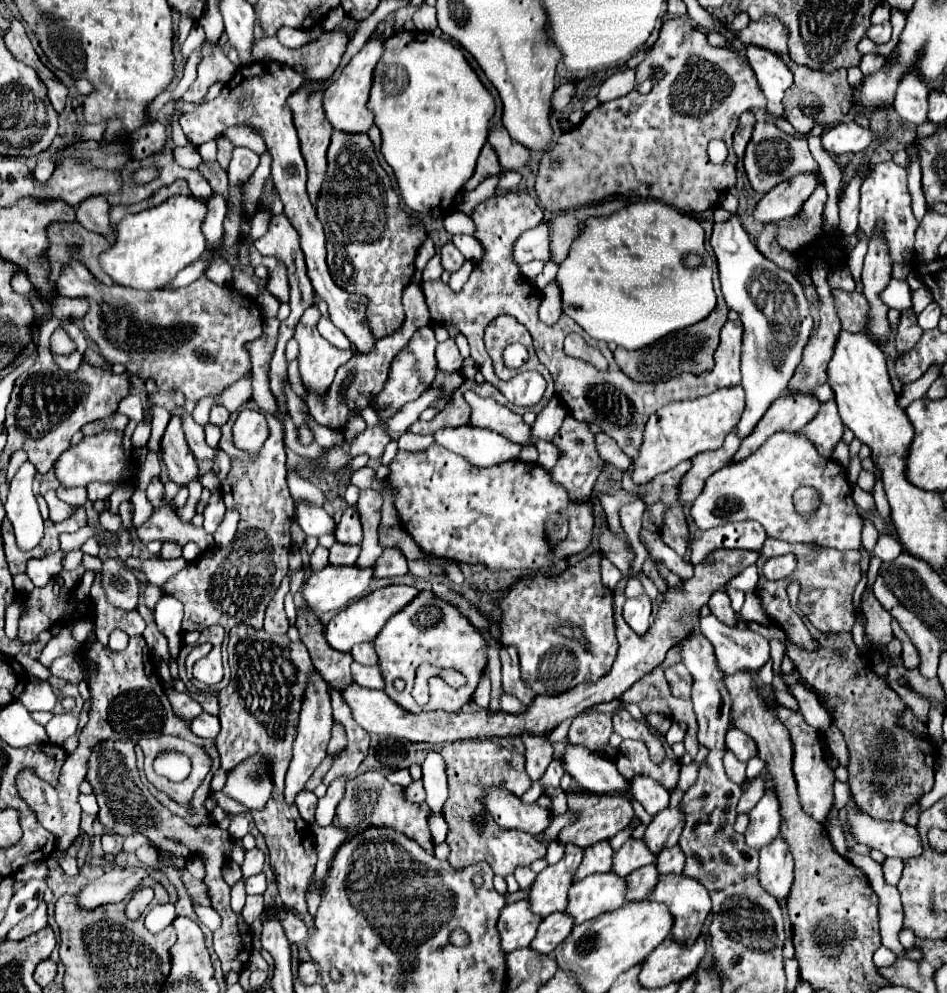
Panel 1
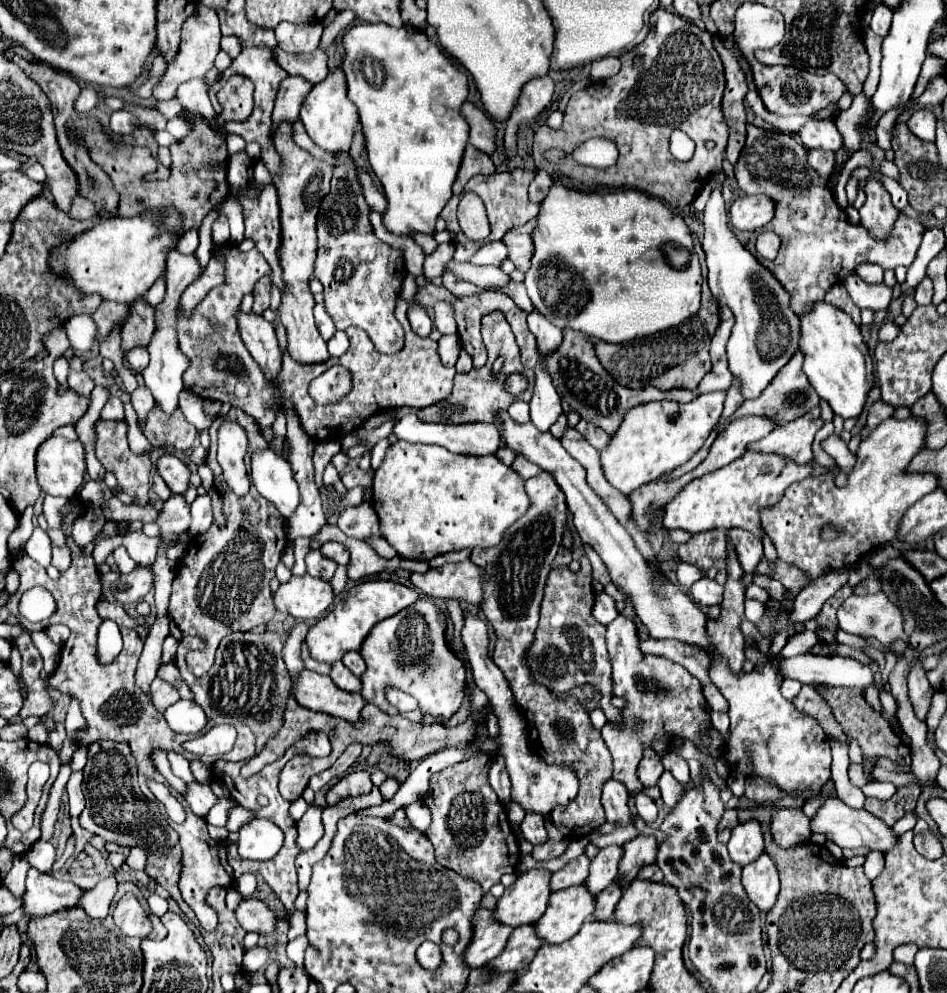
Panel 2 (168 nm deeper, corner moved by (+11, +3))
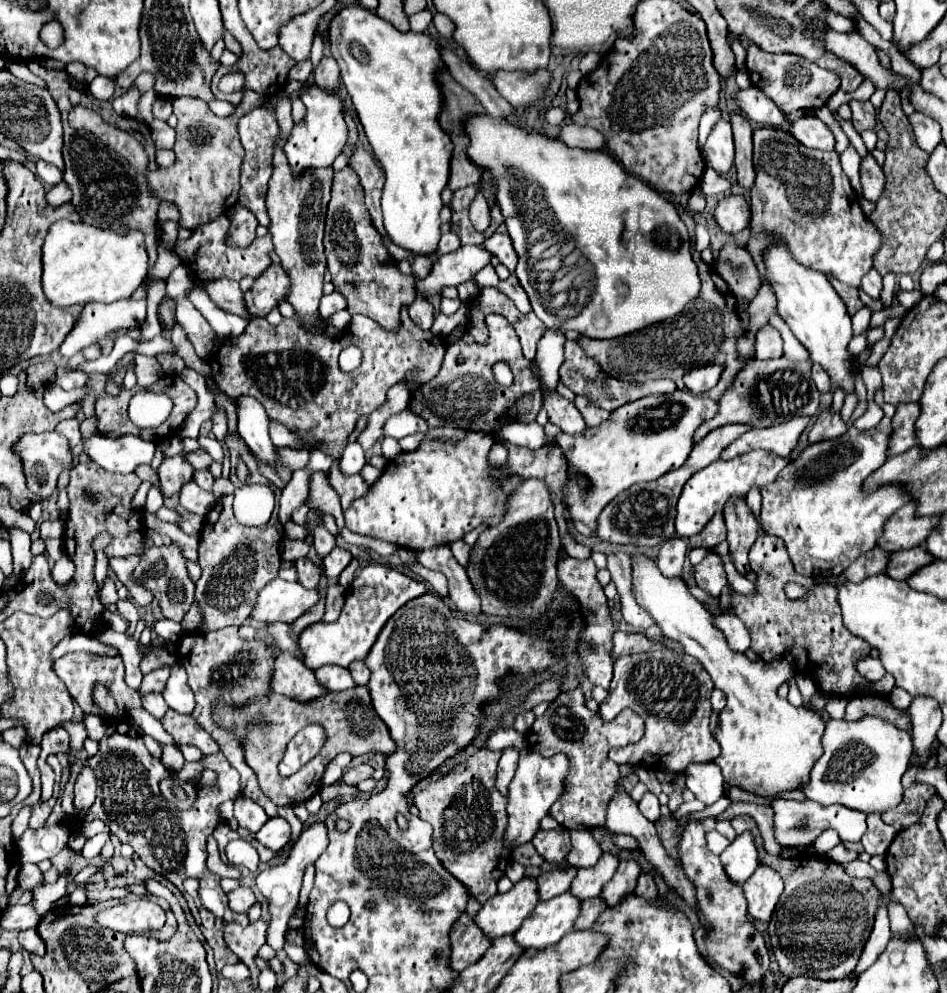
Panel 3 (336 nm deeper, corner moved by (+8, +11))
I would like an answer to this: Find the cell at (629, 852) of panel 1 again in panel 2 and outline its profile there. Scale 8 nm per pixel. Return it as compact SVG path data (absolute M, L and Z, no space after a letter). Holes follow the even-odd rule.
M609 846L605 850L601 850L589 866L589 876L585 880L587 890L595 896L601 890L605 890L607 886L611 886L617 878L617 866L621 860L621 846Z

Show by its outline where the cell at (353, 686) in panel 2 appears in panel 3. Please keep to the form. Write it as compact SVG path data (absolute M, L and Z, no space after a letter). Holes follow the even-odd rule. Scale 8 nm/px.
M322 666L316 670L316 678L322 686L326 686L330 692L342 692L348 688L354 688L350 670L344 670L342 666Z

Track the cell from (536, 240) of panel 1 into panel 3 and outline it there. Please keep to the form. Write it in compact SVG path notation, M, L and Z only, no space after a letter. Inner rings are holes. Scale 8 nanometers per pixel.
M460 246L456 252L444 254L434 262L432 272L416 282L416 288L430 298L432 294L440 294L444 286L458 286L470 280L480 268L490 264L492 254L484 250L484 246Z

